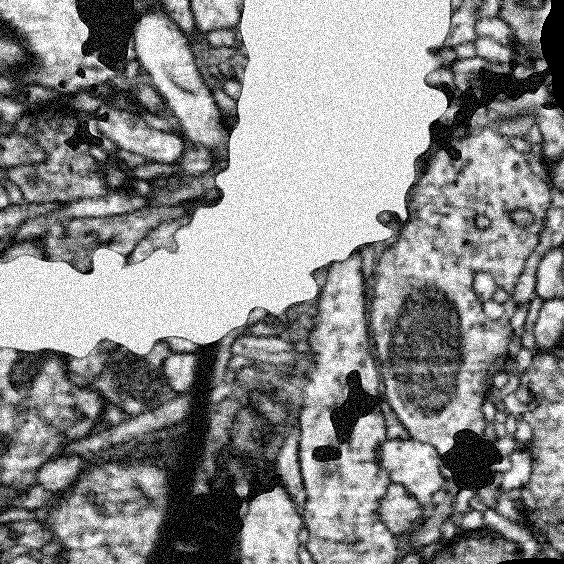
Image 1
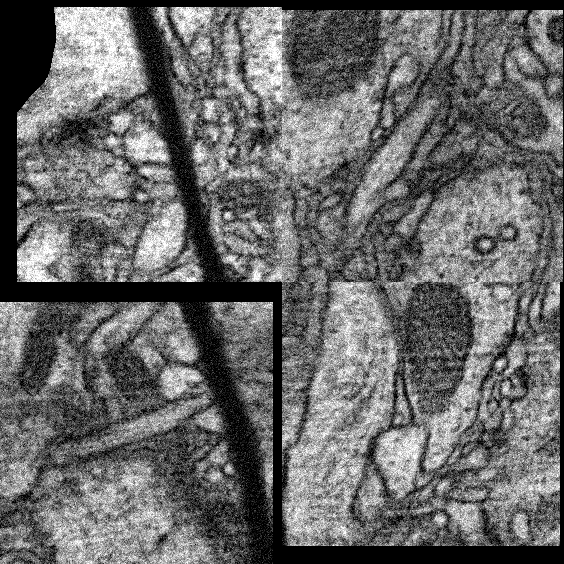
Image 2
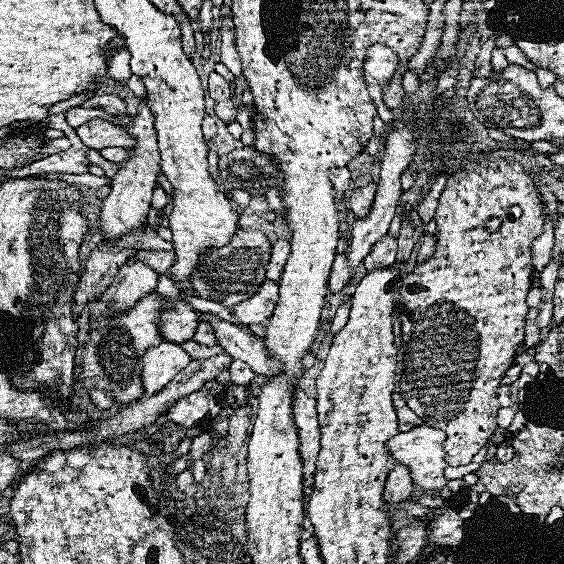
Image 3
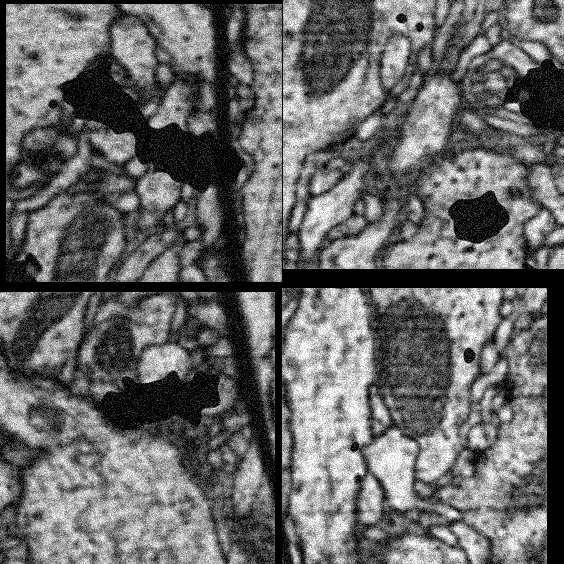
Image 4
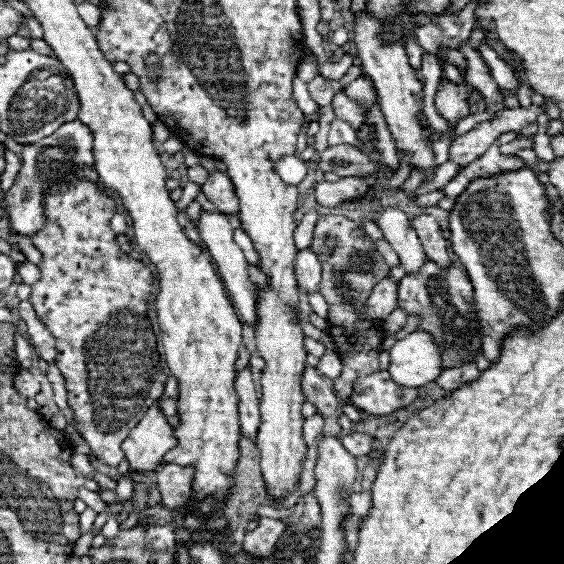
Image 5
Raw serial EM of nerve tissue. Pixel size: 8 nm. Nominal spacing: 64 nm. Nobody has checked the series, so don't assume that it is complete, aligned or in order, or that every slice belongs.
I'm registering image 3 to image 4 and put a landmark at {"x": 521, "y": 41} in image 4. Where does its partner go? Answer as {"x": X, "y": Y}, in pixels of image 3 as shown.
{"x": 530, "y": 59}

